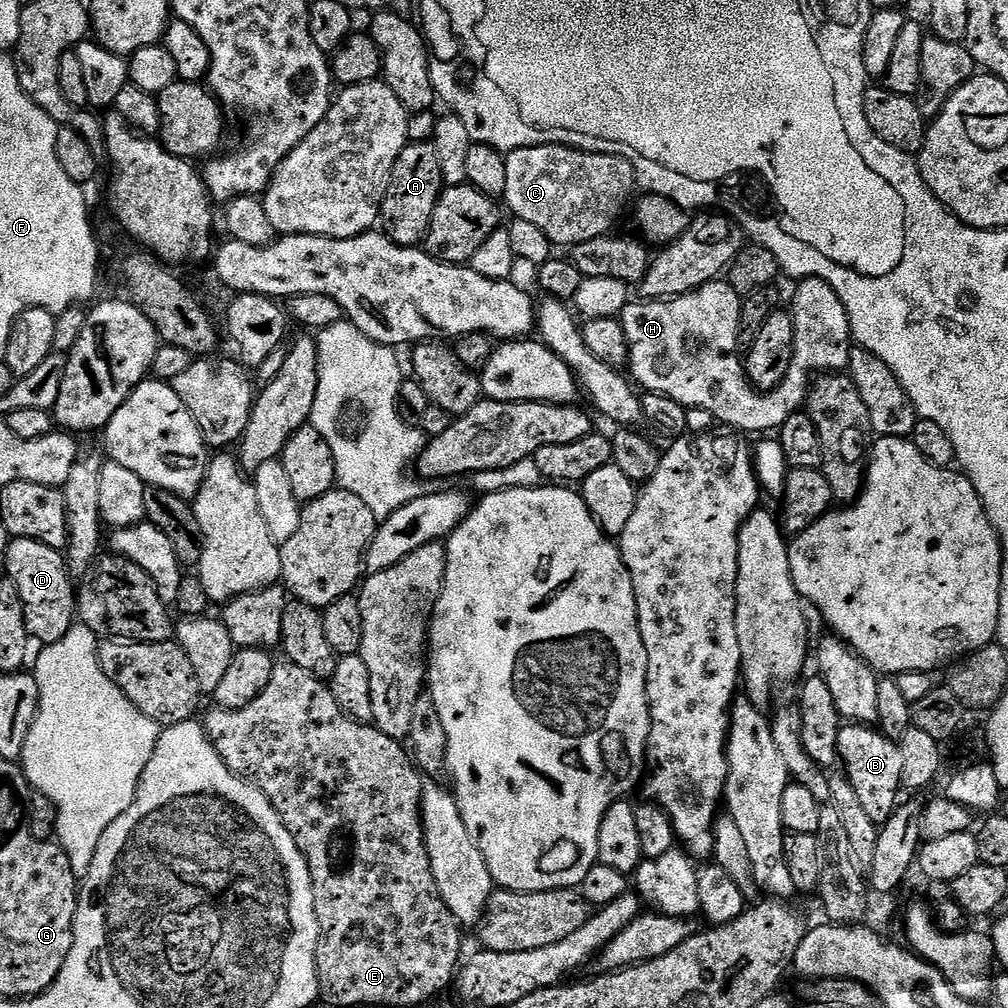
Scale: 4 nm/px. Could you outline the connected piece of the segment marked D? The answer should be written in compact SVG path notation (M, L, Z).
M12 538L8 541L8 550L3 553L2 560L8 563L7 579L15 584L18 594L24 603L24 625L28 627L28 635L33 641L41 640L41 645L47 646L58 642L74 626L72 615L78 612L78 592L72 582L74 576L69 571L66 556L63 551L46 546L37 540L21 540Z

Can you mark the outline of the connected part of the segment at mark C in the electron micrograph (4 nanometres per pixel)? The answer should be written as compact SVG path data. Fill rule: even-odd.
M540 144L537 147L519 148L505 155L507 168L506 188L503 195L503 201L507 202L512 216L515 219L531 222L534 226L538 226L543 233L546 234L549 241L560 246L569 246L574 248L578 244L585 244L586 241L601 239L607 232L614 220L614 215L622 210L624 202L629 198L633 188L636 188L636 179L633 166L629 160L622 159L620 156L606 155L604 153L583 152L580 149L568 148L564 144Z

